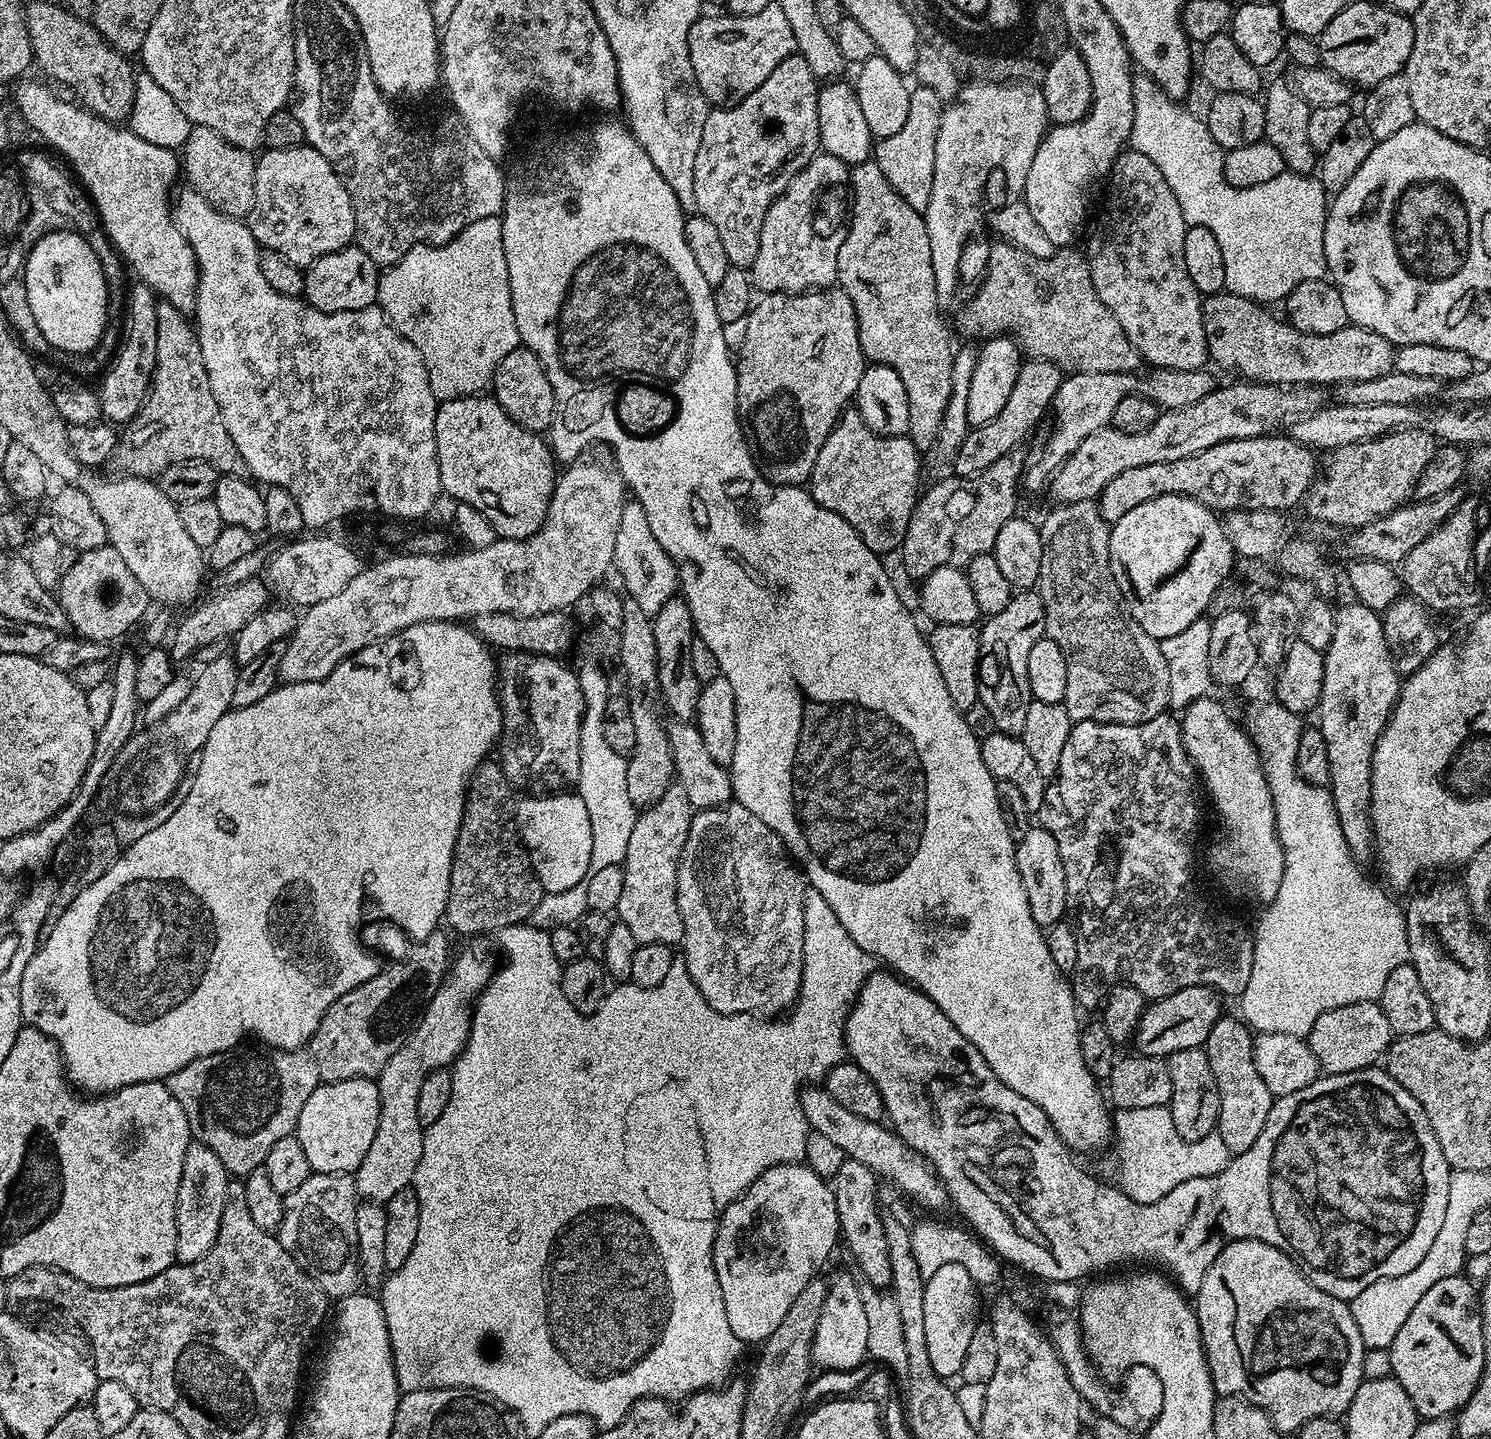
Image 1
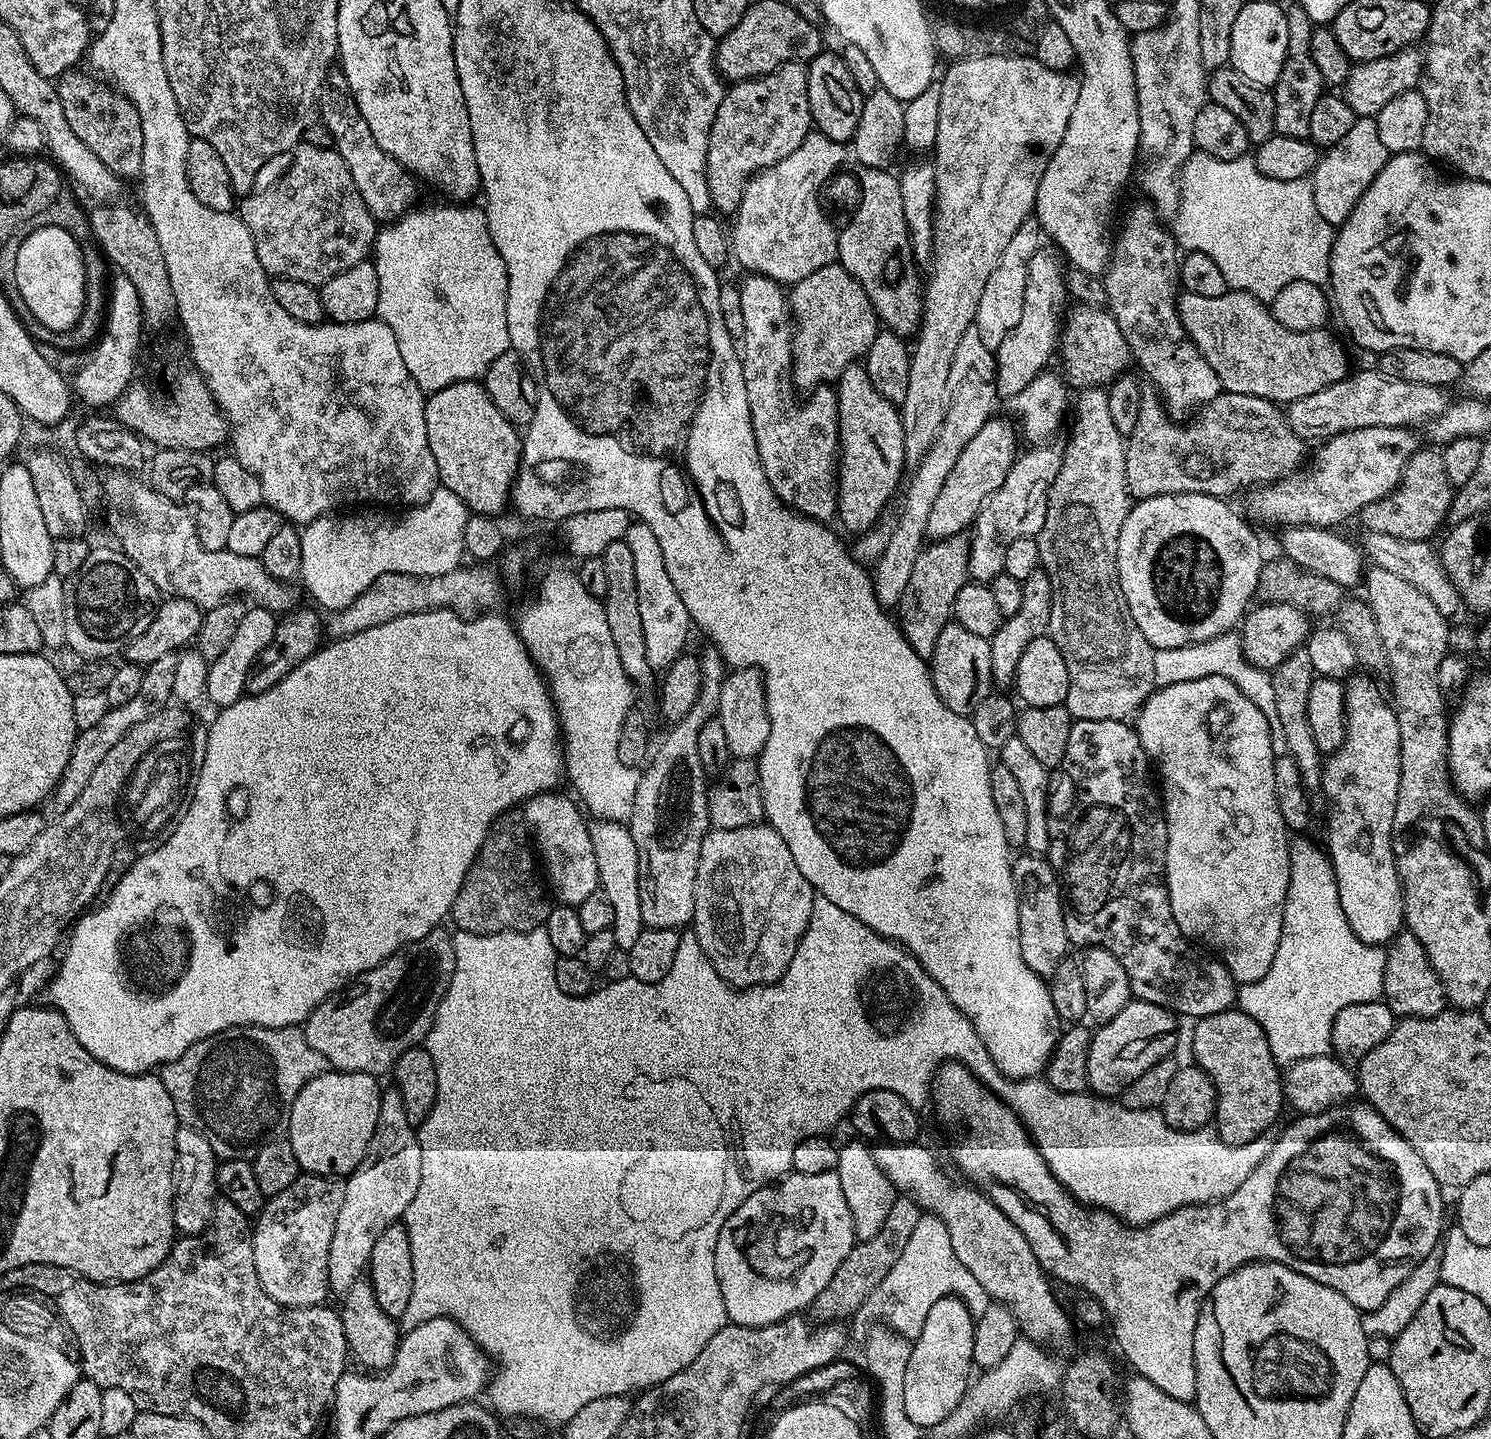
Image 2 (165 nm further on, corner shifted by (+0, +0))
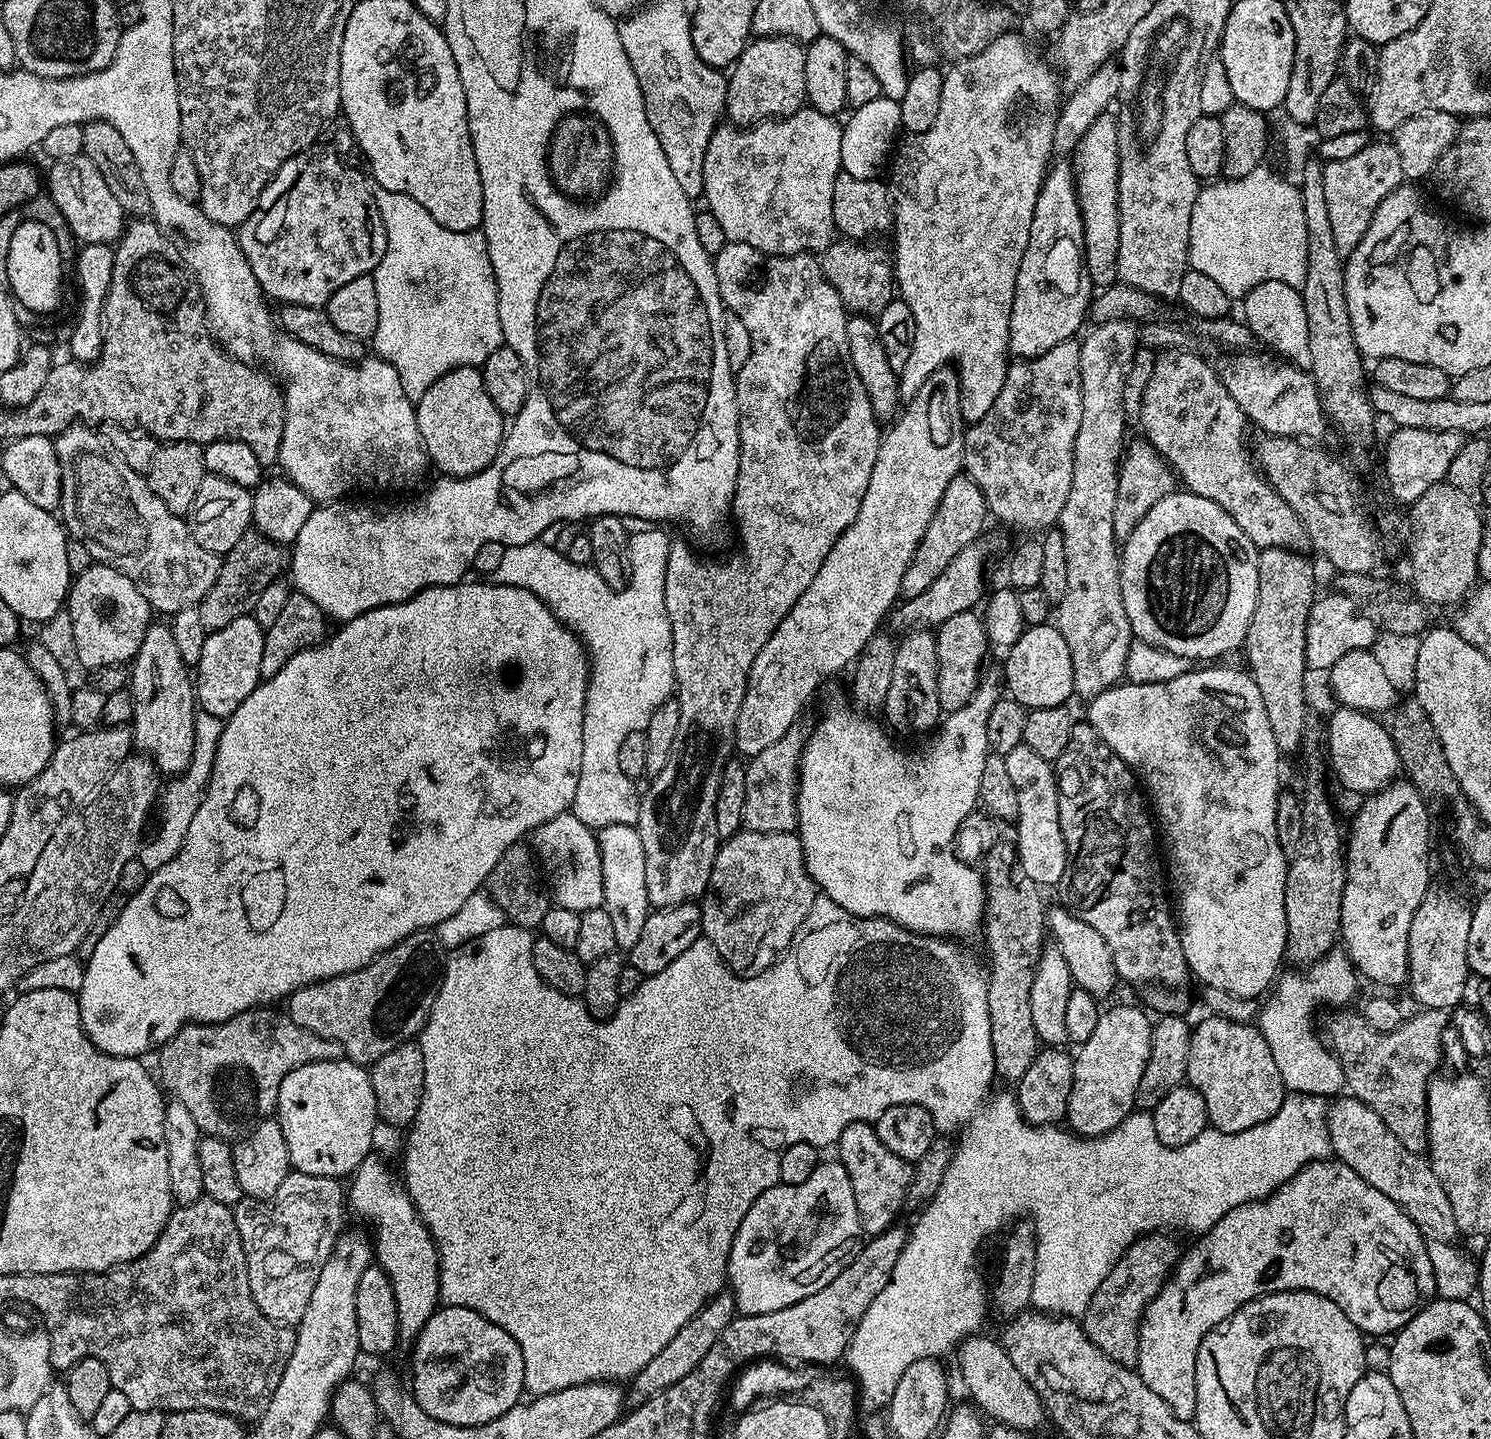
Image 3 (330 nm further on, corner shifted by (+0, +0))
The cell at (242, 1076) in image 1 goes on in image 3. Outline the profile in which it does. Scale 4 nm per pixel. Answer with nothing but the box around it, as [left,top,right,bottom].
[158,1006,345,1141]

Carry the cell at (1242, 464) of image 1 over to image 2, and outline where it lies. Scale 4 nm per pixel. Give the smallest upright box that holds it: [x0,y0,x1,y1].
[1247,426,1418,529]

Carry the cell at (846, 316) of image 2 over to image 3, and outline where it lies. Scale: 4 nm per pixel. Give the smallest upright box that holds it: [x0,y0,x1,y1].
[818,238,894,318]

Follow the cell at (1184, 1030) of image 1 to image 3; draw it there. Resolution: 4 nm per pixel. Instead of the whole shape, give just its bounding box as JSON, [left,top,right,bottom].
[1066,1004,1153,1138]

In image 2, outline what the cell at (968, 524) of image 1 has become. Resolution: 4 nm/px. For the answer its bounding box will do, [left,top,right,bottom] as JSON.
[898,534,969,658]

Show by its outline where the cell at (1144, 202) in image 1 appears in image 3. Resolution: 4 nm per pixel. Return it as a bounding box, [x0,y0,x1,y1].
[1138,348,1306,550]

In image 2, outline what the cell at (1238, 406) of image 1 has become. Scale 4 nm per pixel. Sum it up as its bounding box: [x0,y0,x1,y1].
[1286,367,1450,442]

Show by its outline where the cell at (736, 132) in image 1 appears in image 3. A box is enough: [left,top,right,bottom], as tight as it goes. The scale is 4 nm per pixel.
[726,36,806,126]

